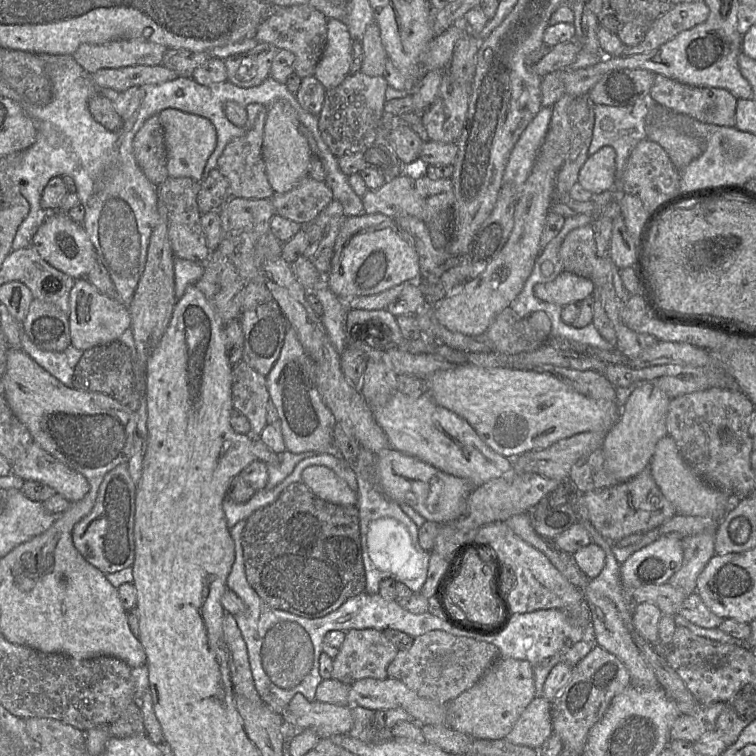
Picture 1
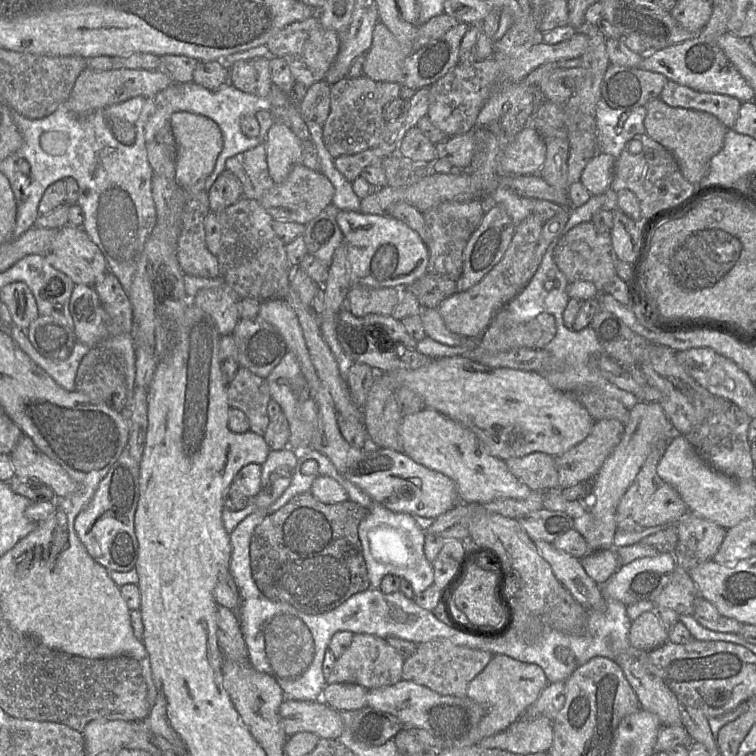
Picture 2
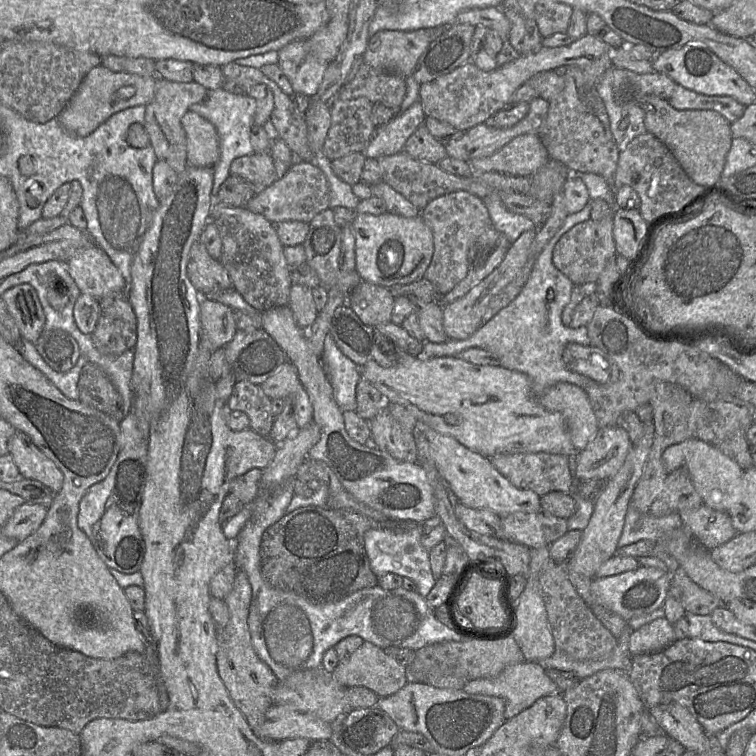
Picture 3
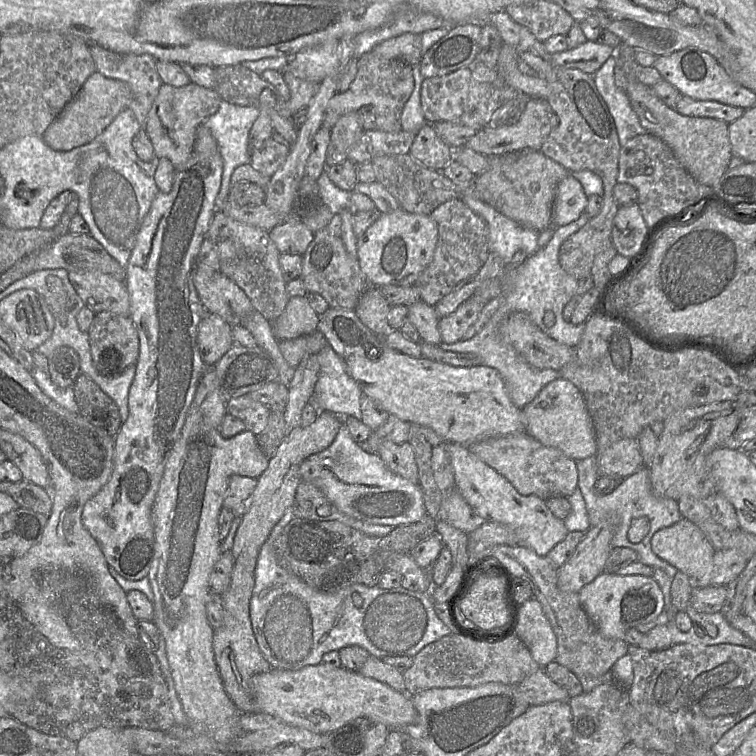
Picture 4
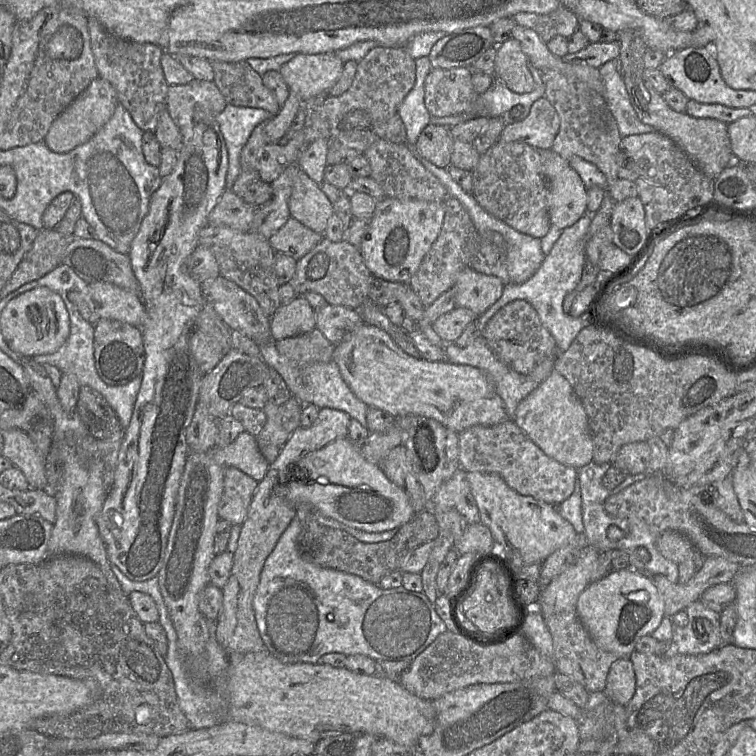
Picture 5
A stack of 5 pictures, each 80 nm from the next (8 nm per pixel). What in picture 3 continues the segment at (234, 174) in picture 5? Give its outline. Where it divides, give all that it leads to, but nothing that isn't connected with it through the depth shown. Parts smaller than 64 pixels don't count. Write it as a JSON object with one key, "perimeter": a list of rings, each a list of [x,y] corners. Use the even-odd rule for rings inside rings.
{"perimeter":[[[223,88],[208,90],[206,98],[199,103],[190,106],[189,110],[195,112],[208,120],[216,128],[219,137],[220,157],[218,163],[213,167],[212,197],[215,199],[221,184],[230,174],[230,165],[236,158],[254,153],[250,142],[250,131],[254,125],[256,112],[256,100],[246,94],[230,93]]]}

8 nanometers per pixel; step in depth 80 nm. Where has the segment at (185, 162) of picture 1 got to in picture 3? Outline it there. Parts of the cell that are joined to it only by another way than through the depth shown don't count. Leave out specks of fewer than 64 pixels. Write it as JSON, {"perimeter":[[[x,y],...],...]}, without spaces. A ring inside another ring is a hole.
{"perimeter":[[[191,111],[183,115],[181,124],[187,139],[187,166],[213,168],[220,157],[219,137],[214,125]]]}

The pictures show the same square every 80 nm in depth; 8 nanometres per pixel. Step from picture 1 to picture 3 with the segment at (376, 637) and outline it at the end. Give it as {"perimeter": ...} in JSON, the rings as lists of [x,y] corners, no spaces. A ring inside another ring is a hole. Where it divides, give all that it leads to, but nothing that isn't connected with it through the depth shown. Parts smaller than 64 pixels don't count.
{"perimeter":[[[364,641],[347,659],[339,661],[331,675],[334,681],[342,687],[363,686],[379,697],[396,693],[408,682],[406,667],[388,655],[385,649],[368,641]]]}

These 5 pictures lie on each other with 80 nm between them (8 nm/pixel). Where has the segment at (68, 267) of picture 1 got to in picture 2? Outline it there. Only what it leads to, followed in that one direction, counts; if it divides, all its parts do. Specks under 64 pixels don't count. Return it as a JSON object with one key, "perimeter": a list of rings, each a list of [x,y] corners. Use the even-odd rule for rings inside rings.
{"perimeter":[[[71,224],[59,229],[45,258],[55,269],[70,277],[75,285],[85,284],[94,287],[95,283],[109,272],[105,257],[98,246],[90,239],[82,227],[75,227]]]}

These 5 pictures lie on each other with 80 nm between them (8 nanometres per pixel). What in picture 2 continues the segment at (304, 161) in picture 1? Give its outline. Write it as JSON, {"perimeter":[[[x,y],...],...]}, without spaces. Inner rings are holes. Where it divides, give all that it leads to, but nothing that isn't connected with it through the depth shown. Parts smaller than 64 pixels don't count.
{"perimeter":[[[274,122],[267,132],[265,148],[269,175],[274,184],[280,184],[287,178],[292,167],[301,162],[300,141],[288,126]]]}

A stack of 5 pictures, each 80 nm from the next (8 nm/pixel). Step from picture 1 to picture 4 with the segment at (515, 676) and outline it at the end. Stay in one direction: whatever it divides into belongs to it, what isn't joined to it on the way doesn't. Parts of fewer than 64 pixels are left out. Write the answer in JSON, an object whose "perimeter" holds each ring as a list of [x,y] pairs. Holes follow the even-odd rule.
{"perimeter":[[[545,667],[539,668],[518,683],[516,687],[529,706],[537,706],[554,701],[568,703],[570,699],[568,693],[549,678]]]}

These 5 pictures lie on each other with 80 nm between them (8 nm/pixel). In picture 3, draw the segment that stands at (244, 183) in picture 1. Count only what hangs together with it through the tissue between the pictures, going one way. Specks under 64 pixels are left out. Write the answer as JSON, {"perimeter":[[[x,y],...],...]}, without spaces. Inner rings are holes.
{"perimeter":[[[269,152],[252,153],[236,158],[232,161],[229,170],[229,175],[240,176],[249,181],[255,194],[262,192],[278,179]]]}

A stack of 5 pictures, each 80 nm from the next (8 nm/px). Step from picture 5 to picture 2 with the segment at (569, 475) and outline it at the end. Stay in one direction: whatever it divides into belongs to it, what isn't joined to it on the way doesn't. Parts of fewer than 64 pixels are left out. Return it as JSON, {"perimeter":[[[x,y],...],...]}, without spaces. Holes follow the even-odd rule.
{"perimeter":[[[533,452],[522,457],[505,460],[509,471],[531,491],[544,492],[559,488],[559,475],[555,457]]]}

